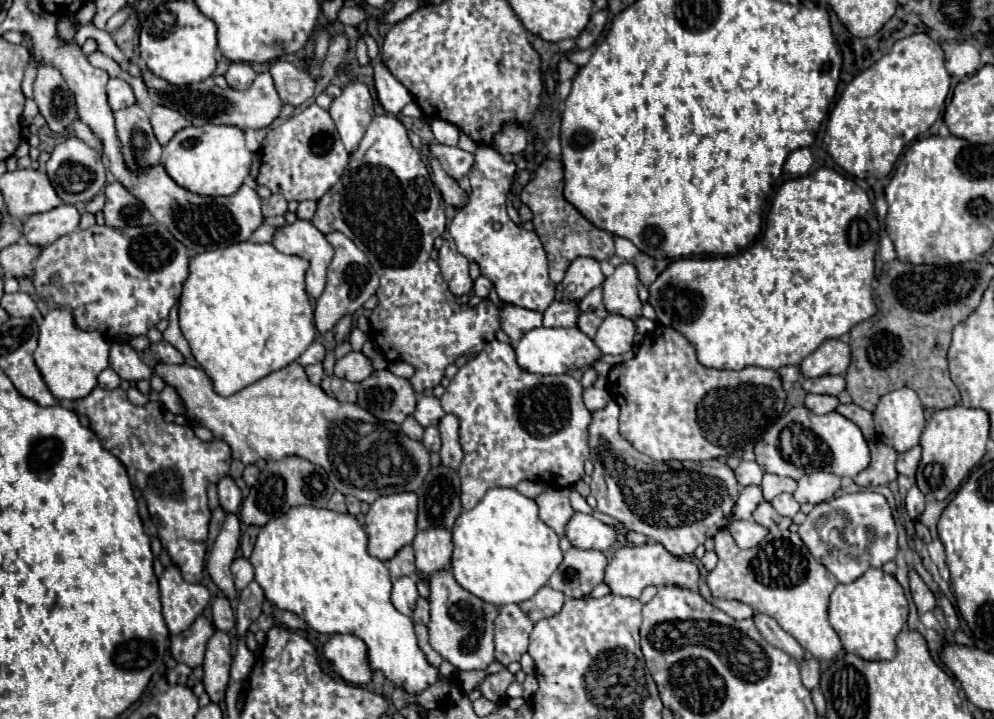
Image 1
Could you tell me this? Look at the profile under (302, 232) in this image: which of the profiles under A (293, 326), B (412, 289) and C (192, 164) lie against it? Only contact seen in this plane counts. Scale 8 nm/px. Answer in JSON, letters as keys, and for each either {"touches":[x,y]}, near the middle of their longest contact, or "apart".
{"A":{"touches":[301,258]},"B":{"touches":[317,228]},"C":"apart"}

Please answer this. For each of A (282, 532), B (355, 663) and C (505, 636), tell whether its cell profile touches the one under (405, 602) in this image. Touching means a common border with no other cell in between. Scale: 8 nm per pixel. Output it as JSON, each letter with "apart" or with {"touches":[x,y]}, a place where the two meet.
{"A":{"touches":[393,604]},"B":"apart","C":"apart"}

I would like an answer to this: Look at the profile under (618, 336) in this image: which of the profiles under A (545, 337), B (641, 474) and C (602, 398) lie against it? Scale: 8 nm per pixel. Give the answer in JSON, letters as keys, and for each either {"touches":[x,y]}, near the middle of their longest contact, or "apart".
{"A":{"touches":[596,346]},"B":"apart","C":"apart"}

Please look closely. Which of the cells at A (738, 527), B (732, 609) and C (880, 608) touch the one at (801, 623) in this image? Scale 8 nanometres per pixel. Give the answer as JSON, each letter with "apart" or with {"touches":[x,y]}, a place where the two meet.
{"A":{"touches":[745,548]},"B":{"touches":[735,600]},"C":{"touches":[829,619]}}

